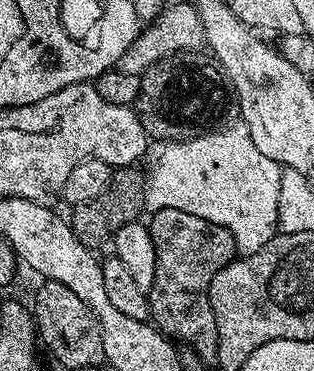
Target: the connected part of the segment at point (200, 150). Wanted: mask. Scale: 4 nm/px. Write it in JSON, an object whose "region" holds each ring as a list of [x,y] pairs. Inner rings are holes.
{"region":[[[236,124],[237,126],[229,126],[226,130],[222,128],[214,129],[212,132],[206,132],[198,136],[198,138],[188,138],[186,142],[171,141],[160,147],[161,155],[157,158],[157,163],[153,166],[153,171],[148,171],[147,185],[145,187],[145,210],[152,212],[155,210],[165,210],[167,208],[175,208],[183,212],[191,212],[195,216],[199,216],[208,222],[219,224],[223,228],[227,228],[231,232],[231,236],[235,240],[238,251],[242,255],[251,252],[259,252],[259,248],[263,248],[263,244],[267,244],[267,240],[271,240],[273,235],[278,233],[277,213],[279,212],[279,188],[282,167],[278,166],[275,160],[271,160],[267,156],[263,156],[263,152],[259,152],[259,148],[255,148],[255,144],[251,140],[251,132],[247,132],[244,124]]]}

